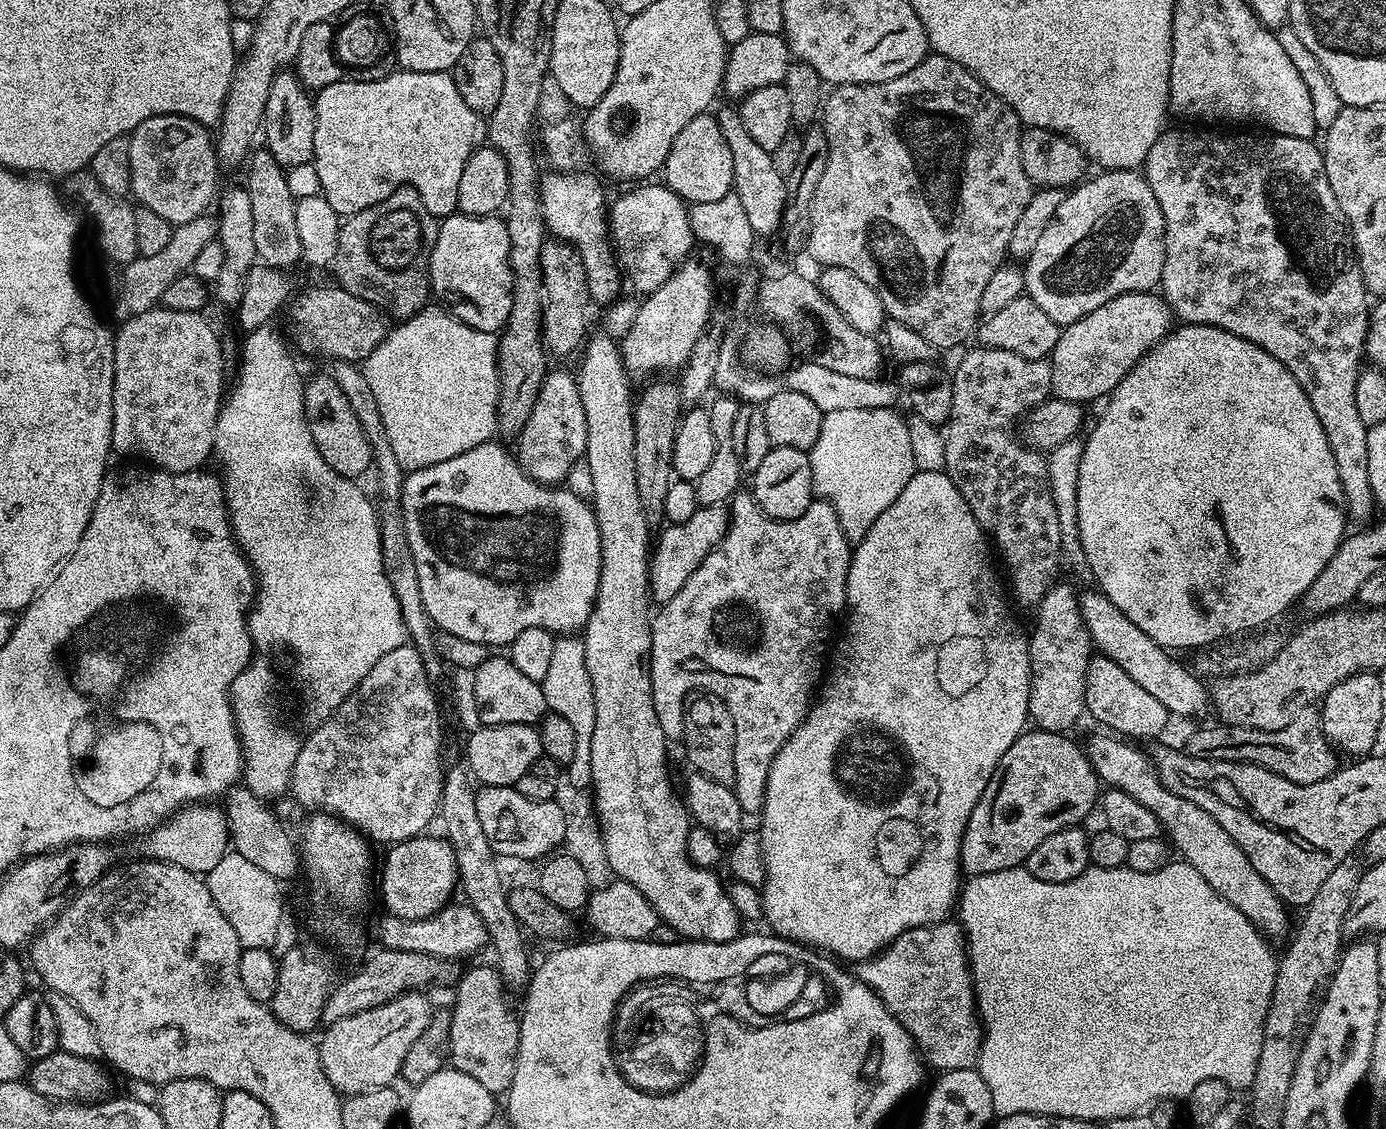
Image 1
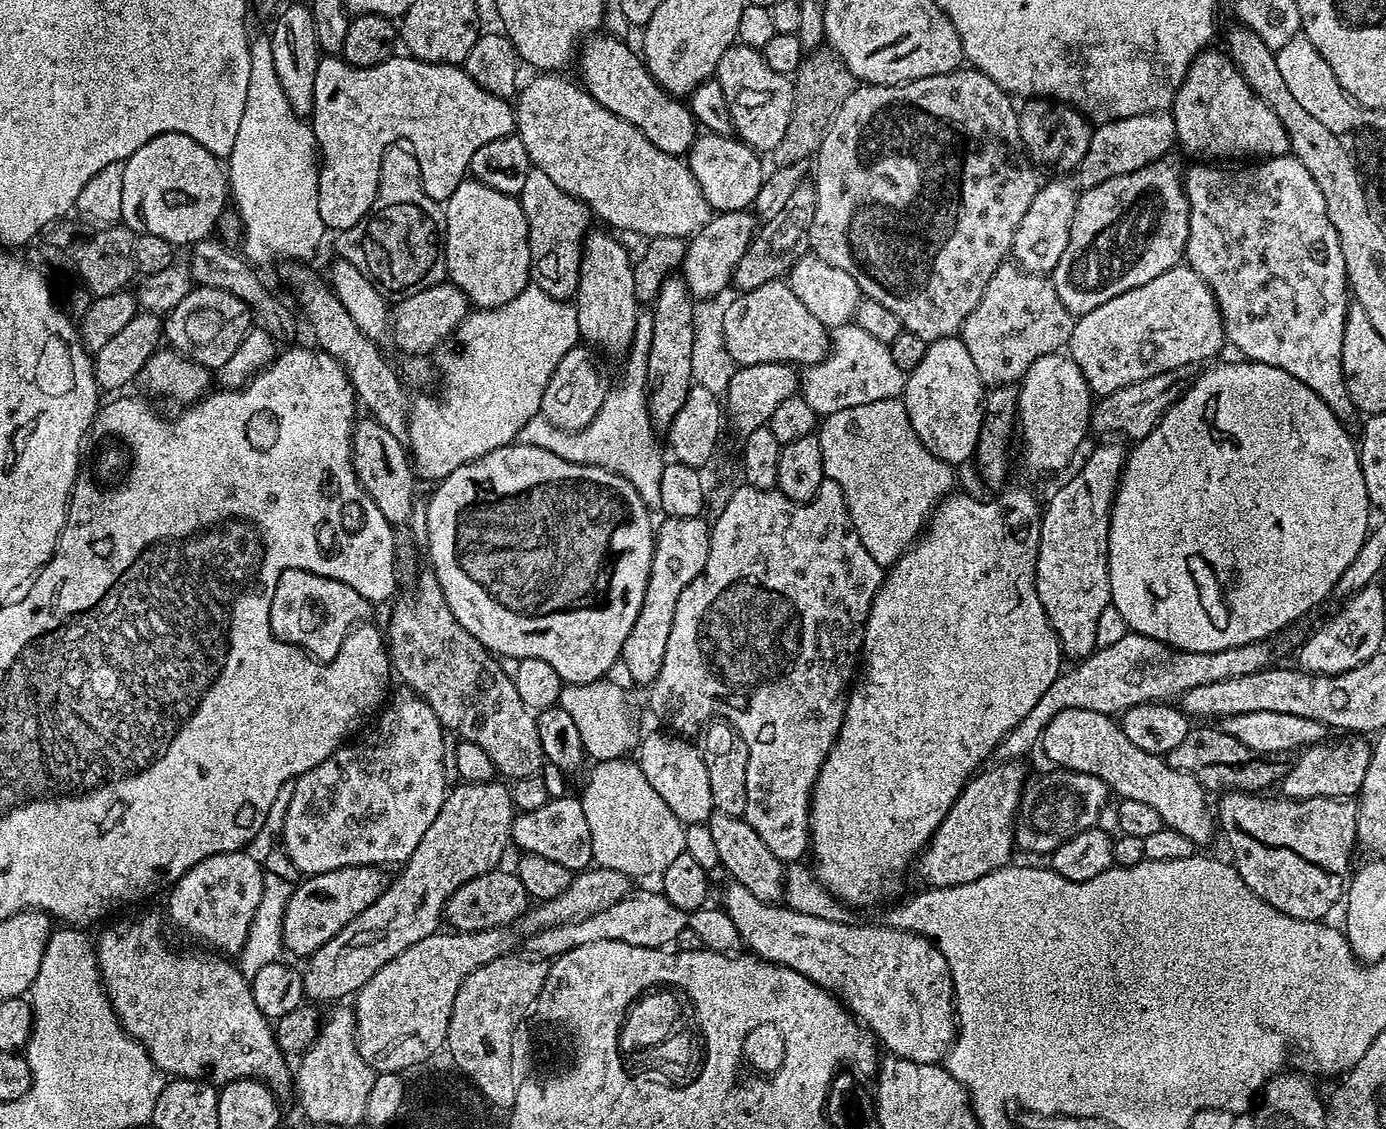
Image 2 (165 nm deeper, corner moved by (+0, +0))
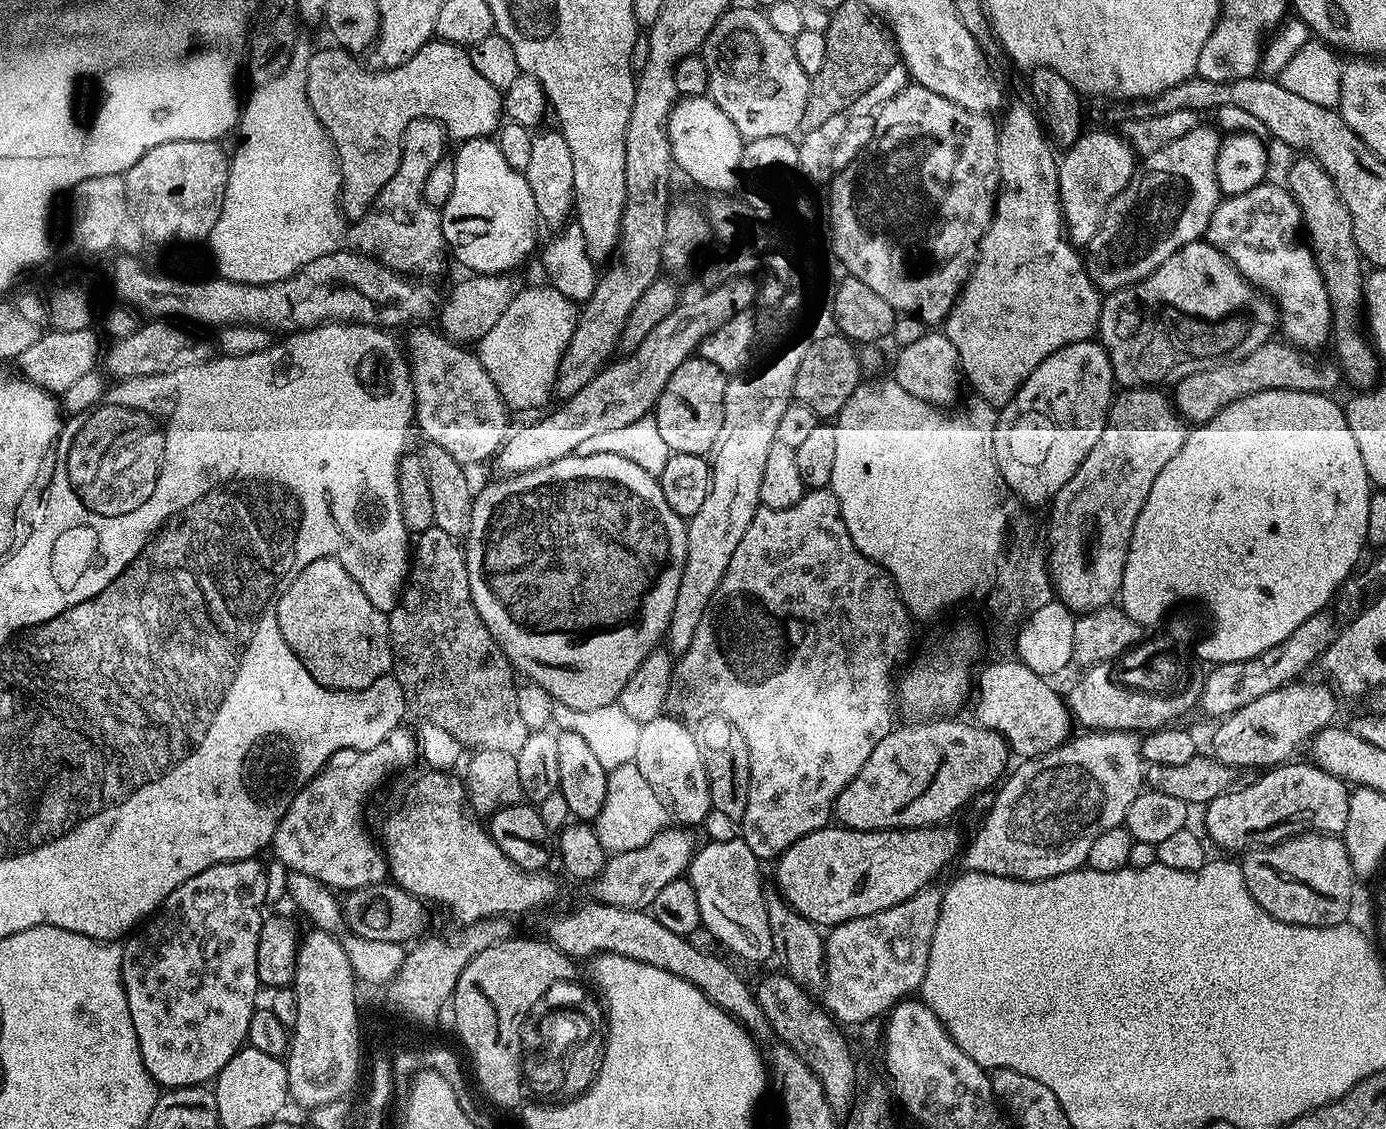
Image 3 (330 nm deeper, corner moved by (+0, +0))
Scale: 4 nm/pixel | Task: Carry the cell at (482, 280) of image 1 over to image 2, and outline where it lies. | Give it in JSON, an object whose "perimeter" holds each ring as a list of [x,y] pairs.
{"perimeter":[[[465,178],[458,190],[450,194],[443,205],[444,210],[444,257],[448,259],[447,279],[456,285],[468,299],[469,305],[477,309],[501,308],[510,298],[518,298],[530,283],[532,259],[528,245],[528,219],[519,199],[507,196],[498,190],[490,190],[482,182]]]}

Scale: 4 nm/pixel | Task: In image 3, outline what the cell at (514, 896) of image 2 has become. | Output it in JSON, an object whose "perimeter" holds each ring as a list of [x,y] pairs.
{"perimeter":[[[390,880],[376,883],[370,888],[359,888],[358,891],[347,893],[342,907],[347,929],[368,941],[405,945],[412,939],[412,941],[419,939],[418,936],[428,924],[425,903],[398,888]]]}

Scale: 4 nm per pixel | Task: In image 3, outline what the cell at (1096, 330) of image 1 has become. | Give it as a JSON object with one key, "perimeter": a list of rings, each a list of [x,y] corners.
{"perimeter":[[[1201,238],[1195,240],[1193,244],[1182,246],[1182,250],[1170,254],[1170,258],[1166,258],[1166,262],[1162,262],[1162,266],[1158,270],[1154,270],[1145,280],[1141,280],[1140,283],[1129,284],[1127,288],[1119,288],[1117,292],[1105,295],[1100,305],[1098,340],[1099,343],[1104,345],[1106,354],[1110,358],[1113,381],[1115,381],[1121,389],[1127,390],[1130,388],[1164,386],[1160,384],[1172,386],[1175,385],[1177,380],[1186,378],[1195,372],[1201,372],[1207,368],[1217,368],[1219,364],[1228,364],[1231,360],[1241,360],[1250,354],[1254,354],[1254,350],[1258,350],[1261,346],[1267,344],[1269,340],[1277,335],[1277,332],[1278,309],[1272,297],[1252,285],[1251,282],[1241,274],[1239,269],[1232,264],[1232,259],[1230,259],[1223,250],[1208,243],[1207,239]]]}

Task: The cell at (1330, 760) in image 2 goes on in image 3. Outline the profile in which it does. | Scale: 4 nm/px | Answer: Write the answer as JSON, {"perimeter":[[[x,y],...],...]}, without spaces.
{"perimeter":[[[1289,762],[1280,765],[1279,768],[1269,768],[1257,778],[1253,784],[1245,788],[1236,788],[1233,792],[1221,791],[1219,796],[1209,800],[1204,812],[1204,828],[1208,831],[1207,839],[1225,848],[1225,853],[1243,854],[1253,848],[1280,844],[1284,840],[1290,840],[1293,836],[1303,836],[1309,832],[1321,834],[1340,834],[1346,826],[1346,814],[1348,813],[1349,785],[1338,779],[1334,774],[1316,767],[1315,763],[1300,764],[1301,762]]]}

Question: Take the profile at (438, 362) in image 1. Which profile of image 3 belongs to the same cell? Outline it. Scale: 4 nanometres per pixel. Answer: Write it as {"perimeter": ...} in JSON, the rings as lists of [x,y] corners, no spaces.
{"perimeter":[[[521,287],[506,314],[478,342],[480,362],[512,410],[536,408],[553,395],[558,362],[576,328],[577,305],[556,288],[543,287]]]}

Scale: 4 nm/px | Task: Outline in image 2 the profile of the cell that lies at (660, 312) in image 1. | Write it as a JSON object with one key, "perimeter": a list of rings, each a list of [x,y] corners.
{"perimeter":[[[751,211],[716,212],[698,230],[696,235],[687,241],[684,254],[682,275],[690,294],[697,301],[710,299],[723,288],[732,283],[732,271],[742,262],[742,254],[752,244],[752,237],[758,228],[758,220]]]}

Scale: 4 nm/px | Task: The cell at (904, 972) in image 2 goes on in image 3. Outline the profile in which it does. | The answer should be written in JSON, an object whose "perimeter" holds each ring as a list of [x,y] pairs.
{"perimeter":[[[744,843],[712,844],[708,848],[708,856],[697,855],[690,865],[691,882],[698,896],[700,922],[706,930],[710,930],[720,946],[729,948],[736,956],[744,960],[772,960],[772,935],[768,918],[764,915],[763,887],[752,884],[752,876],[756,876],[762,868],[761,861]]]}

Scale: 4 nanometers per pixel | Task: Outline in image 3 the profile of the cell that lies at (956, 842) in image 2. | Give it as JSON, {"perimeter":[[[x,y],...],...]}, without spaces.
{"perimeter":[[[951,826],[879,832],[832,827],[820,828],[800,840],[774,864],[775,887],[784,901],[811,924],[828,930],[842,922],[873,916],[906,902],[936,882],[944,867],[962,852],[960,836]]]}

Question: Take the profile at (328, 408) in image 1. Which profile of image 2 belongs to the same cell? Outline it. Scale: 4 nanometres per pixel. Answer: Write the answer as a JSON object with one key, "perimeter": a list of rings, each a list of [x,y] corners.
{"perimeter":[[[361,419],[352,430],[352,465],[366,494],[392,525],[400,526],[411,518],[418,480],[405,441],[394,438],[386,426],[377,424],[375,420]]]}

